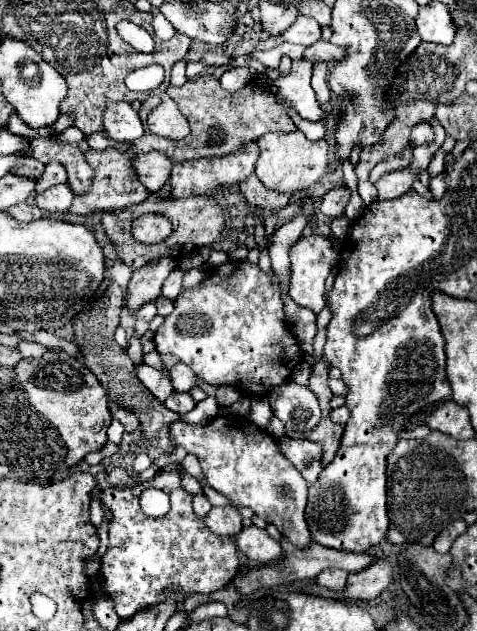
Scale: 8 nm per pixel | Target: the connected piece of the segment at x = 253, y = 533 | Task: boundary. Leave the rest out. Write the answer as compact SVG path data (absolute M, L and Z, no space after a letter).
M250 526L250 528L244 528L236 538L234 538L236 546L250 558L250 560L256 560L260 564L264 562L272 562L276 558L280 558L282 550L280 550L280 544L276 540L272 540L268 536L266 530L260 530L256 526Z

